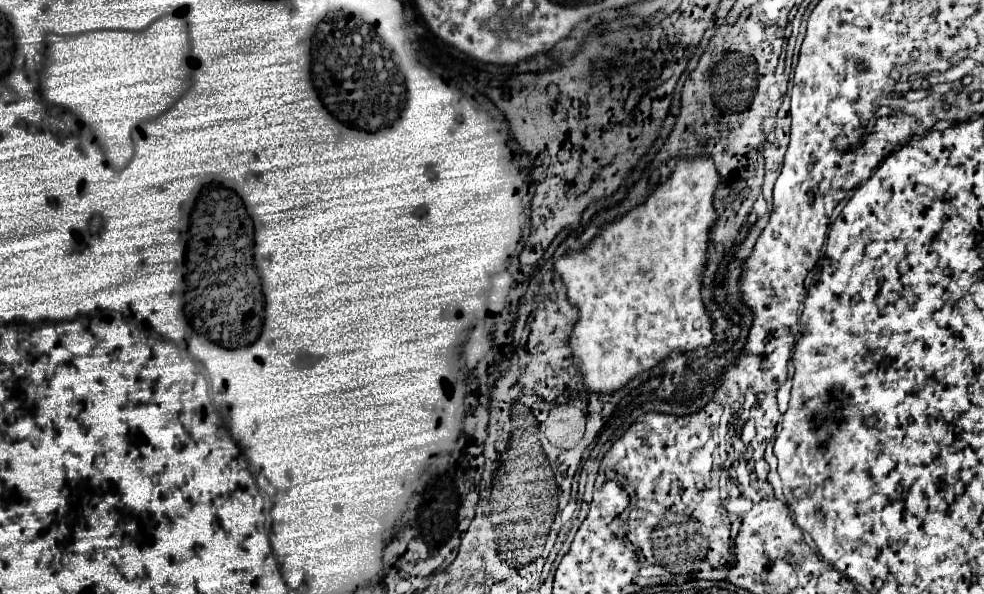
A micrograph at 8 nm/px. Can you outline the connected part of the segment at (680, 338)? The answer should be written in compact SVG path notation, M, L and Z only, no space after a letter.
M682 159L672 177L658 185L644 205L638 205L622 219L606 225L602 233L578 253L568 253L556 263L556 271L568 289L568 299L578 305L578 321L570 347L574 361L584 373L584 387L592 393L612 393L622 389L632 377L652 369L674 351L694 351L714 341L712 321L700 299L700 279L706 261L708 233L716 221L712 195L720 177L712 159Z

